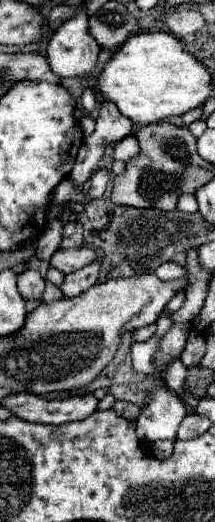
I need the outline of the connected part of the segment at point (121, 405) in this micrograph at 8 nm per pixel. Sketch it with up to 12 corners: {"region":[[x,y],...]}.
{"region":[[116,401],[114,411],[128,421],[136,421],[140,417],[142,407]]}

